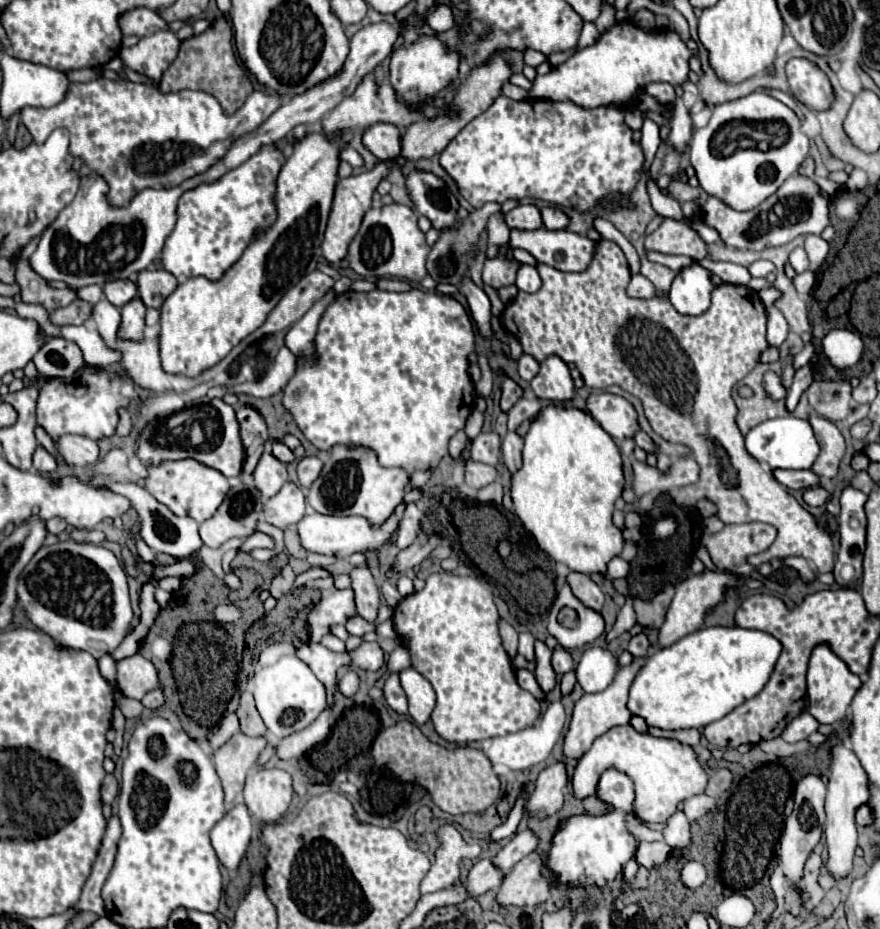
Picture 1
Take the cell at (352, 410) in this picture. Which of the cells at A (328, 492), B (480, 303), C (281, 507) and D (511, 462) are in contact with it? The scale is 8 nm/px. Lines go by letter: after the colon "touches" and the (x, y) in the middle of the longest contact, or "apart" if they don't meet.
A: touches (375, 456)
B: touches (470, 316)
C: apart
D: apart

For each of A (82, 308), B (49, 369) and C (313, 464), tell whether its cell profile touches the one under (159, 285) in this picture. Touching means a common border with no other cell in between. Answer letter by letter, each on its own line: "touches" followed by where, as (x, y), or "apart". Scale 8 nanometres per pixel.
A: apart
B: apart
C: apart

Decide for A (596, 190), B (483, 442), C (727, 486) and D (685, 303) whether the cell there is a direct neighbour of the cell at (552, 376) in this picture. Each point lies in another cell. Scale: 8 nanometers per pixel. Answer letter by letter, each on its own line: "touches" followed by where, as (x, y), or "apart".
A: apart
B: apart
C: touches (559, 356)
D: apart

